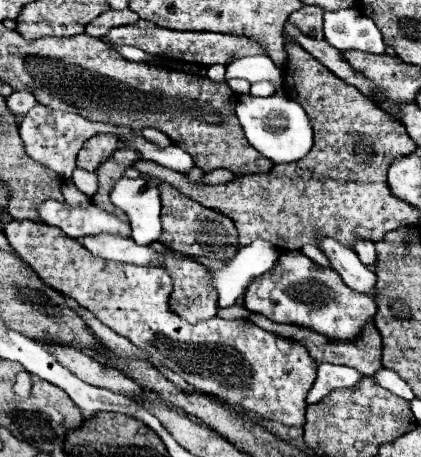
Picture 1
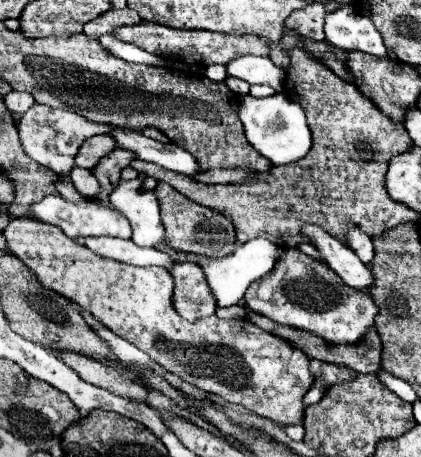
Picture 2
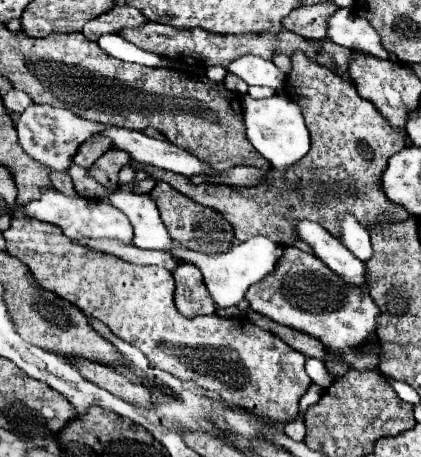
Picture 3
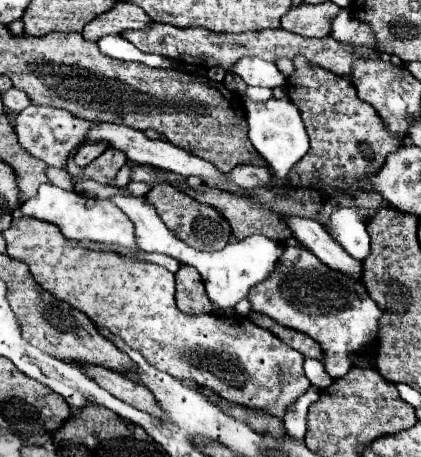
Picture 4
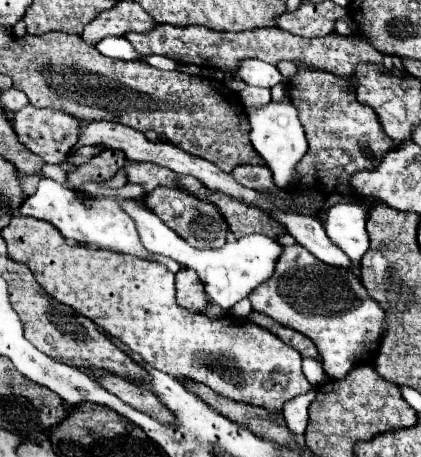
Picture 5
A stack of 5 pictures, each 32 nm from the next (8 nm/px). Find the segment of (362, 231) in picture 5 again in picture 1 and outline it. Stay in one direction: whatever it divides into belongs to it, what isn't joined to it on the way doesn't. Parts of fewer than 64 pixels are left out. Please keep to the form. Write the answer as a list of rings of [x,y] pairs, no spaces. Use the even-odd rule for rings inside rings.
[[[356,240],[354,250],[356,250],[356,254],[358,254],[358,258],[362,260],[362,264],[364,264],[364,266],[372,268],[372,266],[376,264],[378,254],[376,254],[376,248],[374,248],[374,244],[372,244],[372,242],[368,242],[368,240]]]

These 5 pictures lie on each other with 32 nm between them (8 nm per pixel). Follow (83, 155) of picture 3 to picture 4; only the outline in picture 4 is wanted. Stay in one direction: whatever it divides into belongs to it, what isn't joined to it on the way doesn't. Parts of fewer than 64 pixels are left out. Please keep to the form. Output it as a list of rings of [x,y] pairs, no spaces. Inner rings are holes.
[[[86,142],[82,144],[76,154],[74,154],[74,162],[78,166],[88,166],[92,160],[96,160],[96,156],[100,156],[104,150],[108,148],[108,142]]]

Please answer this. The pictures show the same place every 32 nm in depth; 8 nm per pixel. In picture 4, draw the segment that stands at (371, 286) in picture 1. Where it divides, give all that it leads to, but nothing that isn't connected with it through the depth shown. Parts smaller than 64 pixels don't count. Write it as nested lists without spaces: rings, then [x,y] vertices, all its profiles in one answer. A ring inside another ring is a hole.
[[[290,218],[290,230],[296,240],[300,240],[316,258],[320,258],[328,268],[346,274],[348,278],[362,280],[362,262],[348,256],[336,240],[326,232],[322,224],[308,218]]]

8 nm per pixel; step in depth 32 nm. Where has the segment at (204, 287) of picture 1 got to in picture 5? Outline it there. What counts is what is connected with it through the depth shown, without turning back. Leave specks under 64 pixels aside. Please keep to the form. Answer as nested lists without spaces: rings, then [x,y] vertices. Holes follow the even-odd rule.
[[[180,268],[176,274],[176,300],[178,304],[188,312],[204,312],[208,308],[208,298],[204,292],[204,286],[200,284],[200,278],[192,268]]]

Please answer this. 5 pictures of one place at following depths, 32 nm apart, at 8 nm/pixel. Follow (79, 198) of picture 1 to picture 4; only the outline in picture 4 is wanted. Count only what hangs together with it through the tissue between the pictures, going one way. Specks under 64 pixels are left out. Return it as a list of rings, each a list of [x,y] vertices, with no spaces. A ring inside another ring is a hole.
[[[48,168],[48,178],[52,184],[56,184],[58,188],[64,188],[64,190],[74,190],[72,188],[72,178],[66,170],[60,170],[60,168]]]

